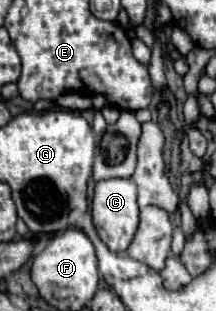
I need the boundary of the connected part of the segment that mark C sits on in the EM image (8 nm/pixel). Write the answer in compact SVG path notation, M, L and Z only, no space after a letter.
M105 179L95 185L93 205L91 205L93 225L101 237L101 241L113 253L125 253L131 245L137 225L139 225L139 207L137 207L137 187L131 179Z

